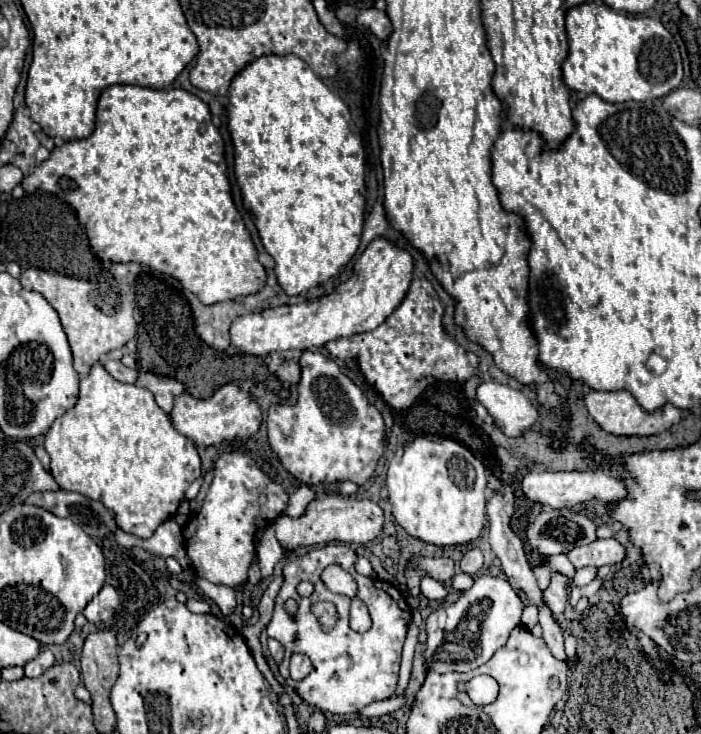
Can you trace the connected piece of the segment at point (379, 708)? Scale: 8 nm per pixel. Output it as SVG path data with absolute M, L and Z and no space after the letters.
M400 694L400 696L392 696L392 698L386 698L386 700L368 704L362 710L362 714L368 716L368 718L378 718L378 716L386 716L386 714L392 714L392 712L400 710L404 704L406 704L406 694Z

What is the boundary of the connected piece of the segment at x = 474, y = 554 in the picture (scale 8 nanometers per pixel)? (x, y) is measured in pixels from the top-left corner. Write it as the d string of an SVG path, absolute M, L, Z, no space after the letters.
M470 548L460 560L460 568L462 568L462 572L474 576L482 568L482 552L478 548Z

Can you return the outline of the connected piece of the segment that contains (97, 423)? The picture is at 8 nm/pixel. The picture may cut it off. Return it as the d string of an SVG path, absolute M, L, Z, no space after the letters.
M96 362L90 374L80 380L80 398L76 406L56 418L46 432L44 448L52 460L52 476L62 490L72 490L90 500L102 502L114 512L116 524L138 538L150 538L162 522L174 516L184 500L186 488L202 474L196 446L172 426L170 416L158 408L152 392L138 388L136 384L118 382L100 362Z

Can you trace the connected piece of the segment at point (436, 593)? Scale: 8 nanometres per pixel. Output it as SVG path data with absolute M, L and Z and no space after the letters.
M430 576L422 578L420 588L422 588L422 594L424 594L428 600L442 600L442 598L446 598L446 594L448 594L446 588L444 588L444 584L438 582L438 580L434 580L434 578L430 578Z

